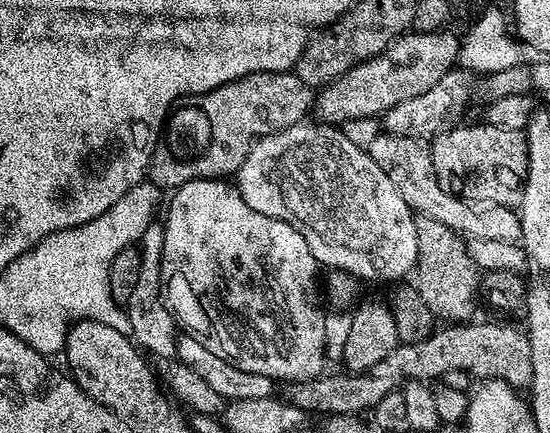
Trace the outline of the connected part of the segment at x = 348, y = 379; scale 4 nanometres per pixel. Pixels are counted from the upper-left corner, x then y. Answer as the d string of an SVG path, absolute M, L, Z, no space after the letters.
M479 321L476 325L471 323L451 323L447 329L436 328L423 341L405 341L399 344L396 349L389 351L385 359L380 359L369 371L360 373L339 373L328 372L321 377L314 377L308 381L296 381L282 386L282 400L290 405L296 405L304 415L311 413L327 413L331 417L349 417L352 415L363 415L363 412L374 410L385 395L400 390L406 381L422 381L424 383L434 382L445 375L445 371L465 371L472 379L490 379L492 381L504 381L517 390L523 391L530 386L533 379L533 359L529 351L527 334L522 328L514 329L511 325L498 325L495 321Z

